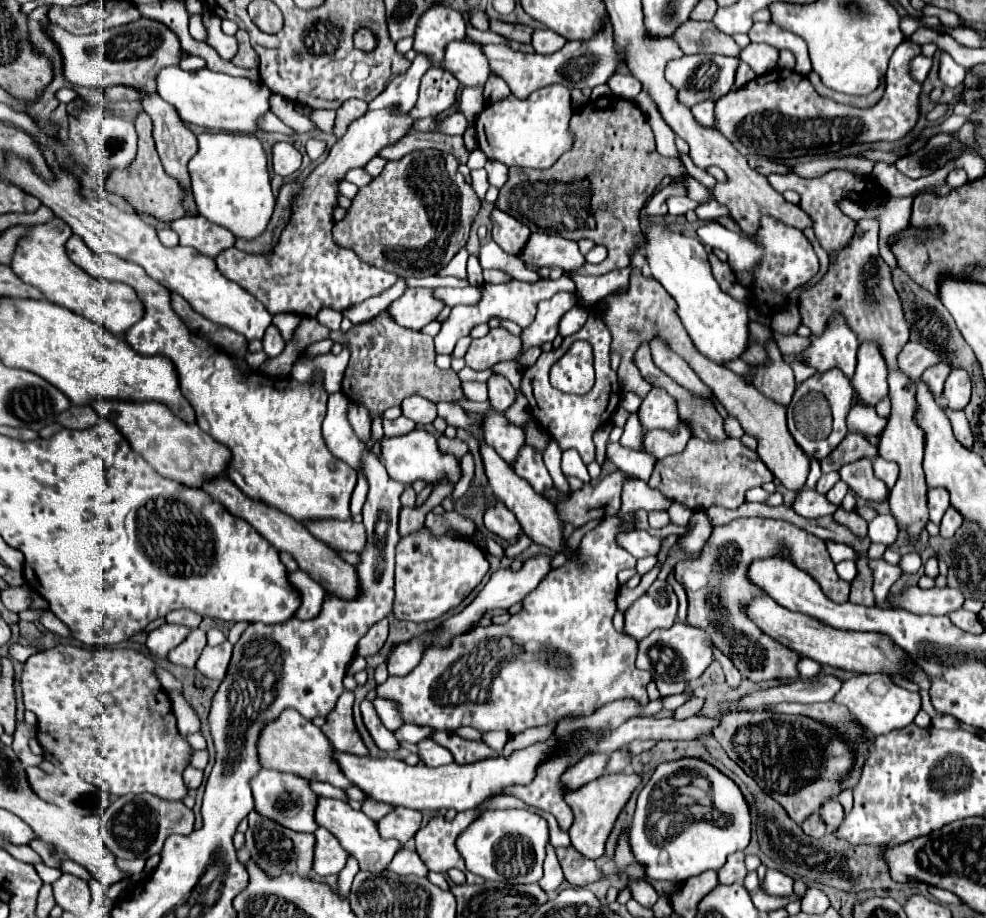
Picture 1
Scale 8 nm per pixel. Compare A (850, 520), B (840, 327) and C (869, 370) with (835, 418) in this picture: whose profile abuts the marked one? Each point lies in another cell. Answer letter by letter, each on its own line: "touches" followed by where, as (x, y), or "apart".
A: apart
B: touches (836, 368)
C: touches (853, 389)

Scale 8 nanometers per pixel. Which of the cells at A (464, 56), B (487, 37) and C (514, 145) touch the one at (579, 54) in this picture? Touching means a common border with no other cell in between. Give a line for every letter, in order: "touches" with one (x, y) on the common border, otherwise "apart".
A: touches (488, 60)
B: touches (496, 43)
C: touches (539, 88)

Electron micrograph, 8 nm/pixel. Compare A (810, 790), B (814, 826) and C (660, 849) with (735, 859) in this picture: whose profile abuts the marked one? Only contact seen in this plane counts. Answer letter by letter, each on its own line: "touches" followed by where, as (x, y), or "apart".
A: apart
B: apart
C: touches (728, 857)

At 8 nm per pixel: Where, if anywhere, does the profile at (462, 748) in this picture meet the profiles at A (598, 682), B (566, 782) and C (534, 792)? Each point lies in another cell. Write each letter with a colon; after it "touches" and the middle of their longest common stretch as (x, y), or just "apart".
A: touches (443, 730)
B: apart
C: apart

